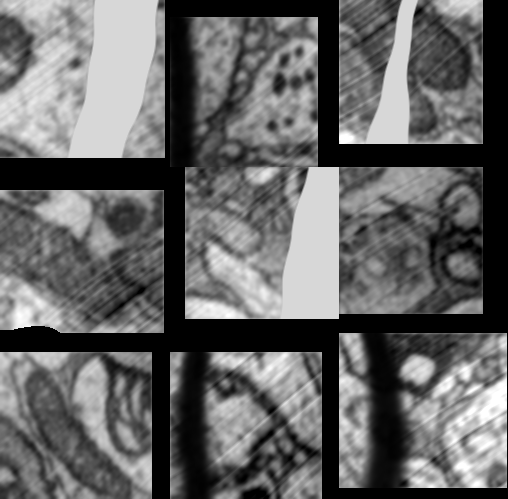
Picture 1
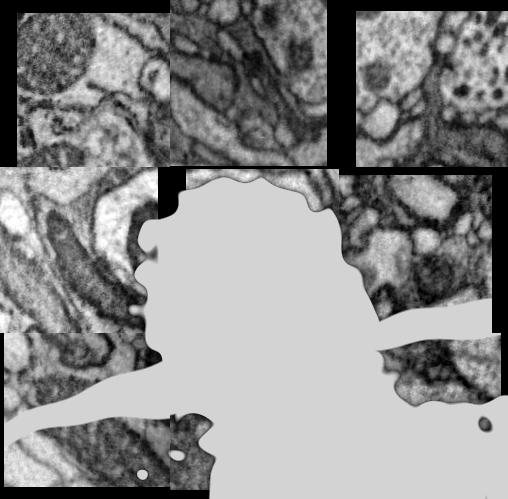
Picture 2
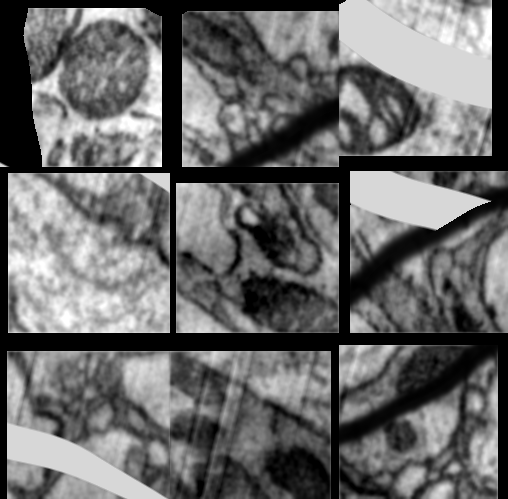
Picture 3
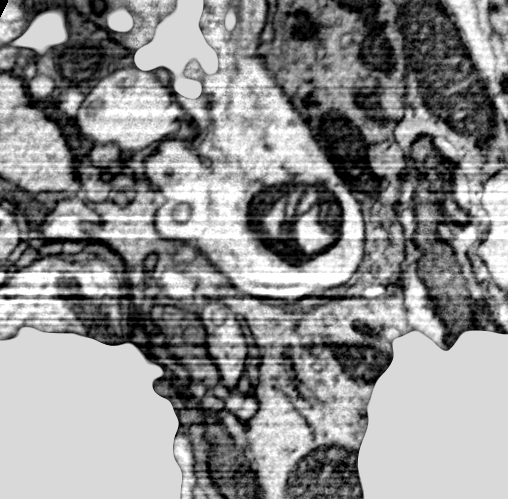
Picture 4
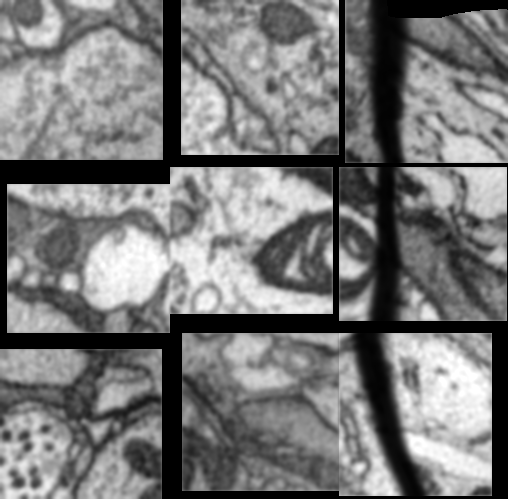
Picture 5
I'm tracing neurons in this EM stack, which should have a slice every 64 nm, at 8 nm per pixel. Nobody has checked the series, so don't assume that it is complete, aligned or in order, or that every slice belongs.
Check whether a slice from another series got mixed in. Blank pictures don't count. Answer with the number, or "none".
none

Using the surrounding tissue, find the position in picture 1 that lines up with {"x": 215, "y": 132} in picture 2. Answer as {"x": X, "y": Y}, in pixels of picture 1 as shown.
{"x": 236, "y": 274}

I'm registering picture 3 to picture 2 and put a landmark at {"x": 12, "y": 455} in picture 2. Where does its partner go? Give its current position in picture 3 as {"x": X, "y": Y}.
{"x": 202, "y": 323}

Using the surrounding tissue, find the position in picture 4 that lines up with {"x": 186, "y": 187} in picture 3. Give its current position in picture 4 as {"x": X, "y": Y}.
{"x": 507, "y": 271}

